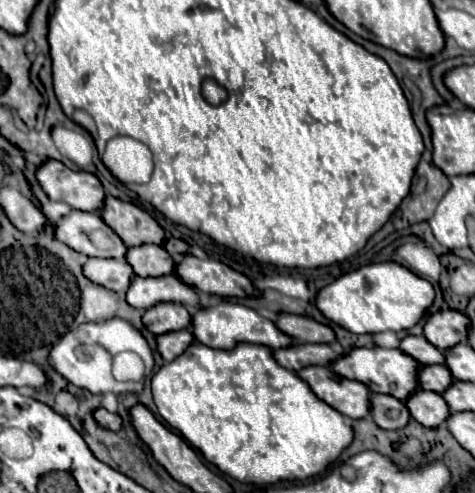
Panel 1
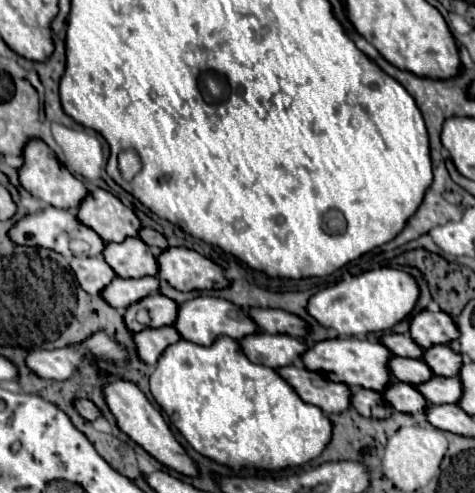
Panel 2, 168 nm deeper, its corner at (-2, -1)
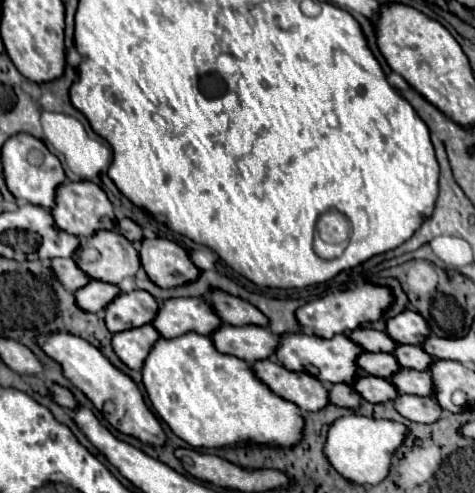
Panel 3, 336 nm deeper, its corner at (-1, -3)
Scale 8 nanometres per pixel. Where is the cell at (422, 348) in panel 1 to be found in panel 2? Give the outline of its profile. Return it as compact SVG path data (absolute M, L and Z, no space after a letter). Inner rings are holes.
M386 334L380 340L394 356L406 356L406 358L422 358L424 350L418 346L410 336L406 334Z

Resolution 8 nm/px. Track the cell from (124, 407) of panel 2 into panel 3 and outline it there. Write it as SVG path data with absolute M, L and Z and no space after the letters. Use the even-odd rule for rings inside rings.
M69 332L39 334L37 344L49 358L53 358L61 366L63 376L75 388L79 388L93 402L93 406L99 412L103 412L105 402L113 404L115 412L107 414L107 420L109 420L111 426L115 426L123 434L139 438L141 442L149 442L153 446L163 446L165 444L163 428L161 428L159 420L153 416L153 412L145 406L137 384L127 374L117 370L109 360L105 360L105 356L101 356L101 352L97 352L97 348L93 348L93 344L89 344L87 340L81 340L79 336L73 336Z

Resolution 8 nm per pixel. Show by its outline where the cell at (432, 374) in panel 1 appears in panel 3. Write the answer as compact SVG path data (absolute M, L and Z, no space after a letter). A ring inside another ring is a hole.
M361 352L357 356L357 366L359 370L379 378L389 378L399 368L397 360L393 360L393 354L387 352Z

